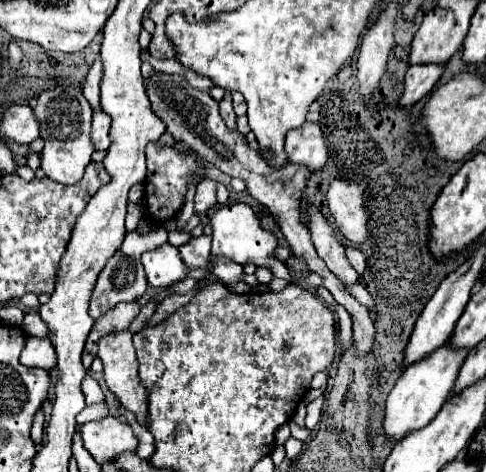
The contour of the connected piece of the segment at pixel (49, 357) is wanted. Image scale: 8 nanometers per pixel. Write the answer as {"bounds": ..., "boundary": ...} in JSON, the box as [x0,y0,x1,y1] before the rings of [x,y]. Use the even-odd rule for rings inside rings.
{"bounds":[21,337,57,371],"boundary":[[[29,337],[27,345],[21,353],[21,363],[27,367],[41,367],[51,371],[57,365],[57,353],[49,339]]]}

